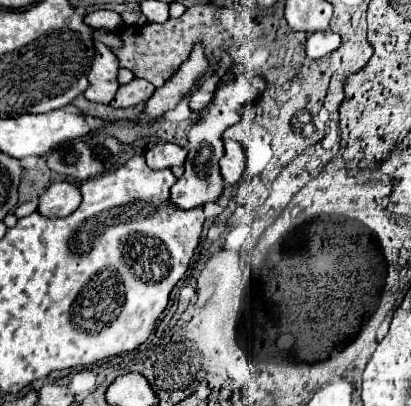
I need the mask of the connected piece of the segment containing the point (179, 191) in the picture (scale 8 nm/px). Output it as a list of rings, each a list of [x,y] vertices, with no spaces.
[[[247,72],[243,76],[237,76],[235,82],[227,86],[219,86],[213,94],[213,106],[207,108],[205,116],[199,124],[195,124],[189,132],[189,154],[185,160],[185,174],[173,184],[171,188],[171,202],[177,208],[191,210],[199,208],[207,202],[215,202],[223,194],[223,176],[219,172],[219,158],[223,156],[223,140],[221,134],[233,126],[239,120],[239,108],[247,102],[251,102],[257,94],[265,90],[265,80]]]

